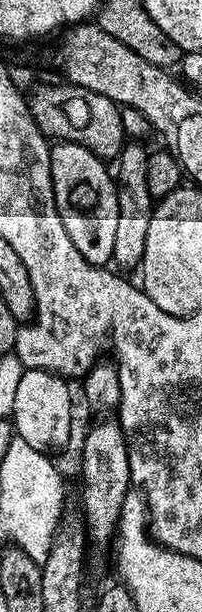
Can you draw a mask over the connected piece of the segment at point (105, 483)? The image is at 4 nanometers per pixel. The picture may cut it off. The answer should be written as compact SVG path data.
M103 417L87 431L83 439L83 507L81 514L87 524L87 537L92 544L114 540L119 530L121 509L133 484L129 473L129 449L123 426L114 418Z

